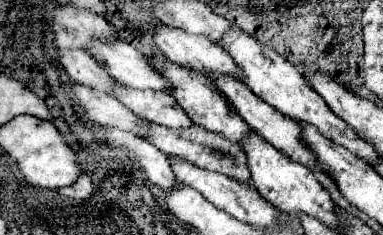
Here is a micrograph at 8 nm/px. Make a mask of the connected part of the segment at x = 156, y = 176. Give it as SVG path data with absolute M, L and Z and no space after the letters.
M106 128L106 138L110 146L116 148L126 148L140 160L142 170L146 172L148 180L162 190L170 190L178 186L178 180L174 180L174 172L170 168L170 156L158 148L154 148L150 142L130 134L122 132L118 128Z

